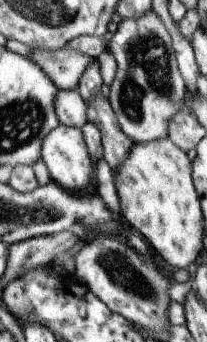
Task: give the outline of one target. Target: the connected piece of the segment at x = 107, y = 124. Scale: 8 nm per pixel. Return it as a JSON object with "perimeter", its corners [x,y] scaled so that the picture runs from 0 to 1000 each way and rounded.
{"perimeter":[[[478,263],[420,298],[411,345],[473,377],[502,474],[522,480],[551,515],[556,491],[589,477],[647,415],[580,380],[527,292],[502,287]]]}

